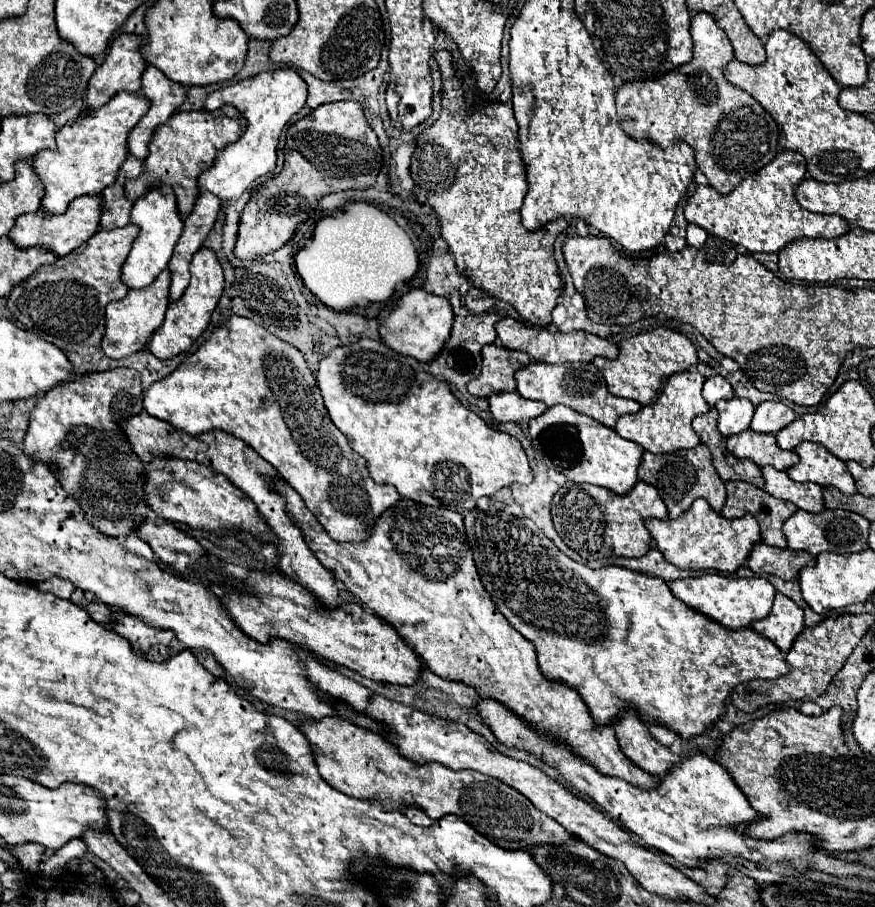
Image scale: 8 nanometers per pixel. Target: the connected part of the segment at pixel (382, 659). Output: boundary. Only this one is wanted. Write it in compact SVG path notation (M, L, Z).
M249 571L245 581L251 589L255 589L255 597L235 597L235 593L225 593L221 601L227 605L235 625L259 643L285 639L309 649L319 659L347 667L367 679L405 687L417 683L421 659L405 645L397 631L387 621L371 613L371 609L359 603L339 603L335 609L325 609L317 597L309 593L309 589L279 573Z

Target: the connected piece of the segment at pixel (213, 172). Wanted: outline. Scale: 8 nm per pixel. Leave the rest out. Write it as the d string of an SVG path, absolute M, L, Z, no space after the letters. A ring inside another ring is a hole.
M275 69L275 71L263 71L255 77L243 79L235 85L223 87L215 93L211 93L205 101L205 109L213 111L223 105L233 105L241 111L241 115L249 121L247 131L239 137L237 143L227 145L219 157L215 157L215 163L201 173L199 177L199 189L215 193L221 201L231 201L241 197L245 189L251 189L251 185L261 177L275 169L275 151L279 143L279 135L287 121L299 113L307 99L307 85L297 75L295 69Z

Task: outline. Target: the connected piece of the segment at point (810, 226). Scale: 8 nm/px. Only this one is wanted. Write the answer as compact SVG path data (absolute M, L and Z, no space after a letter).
M781 151L781 153L777 153L775 161L767 163L753 177L743 179L729 195L717 193L711 185L695 187L693 195L687 199L687 205L685 205L685 219L689 223L699 225L709 235L719 237L719 239L727 239L733 245L741 245L751 253L759 253L759 251L761 253L779 253L789 241L801 239L801 237L813 237L813 239L815 237L827 237L827 239L831 239L831 237L845 235L849 225L843 217L839 217L839 215L817 215L817 213L805 211L795 201L795 187L799 185L799 181L803 177L805 177L805 159L797 151Z

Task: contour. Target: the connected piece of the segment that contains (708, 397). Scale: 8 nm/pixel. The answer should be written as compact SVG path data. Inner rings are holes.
M713 375L713 377L705 379L705 383L703 383L703 397L705 397L705 401L713 407L713 405L715 405L717 401L721 401L721 399L731 399L731 397L735 397L735 393L733 393L733 389L731 389L731 383L729 383L725 377Z

